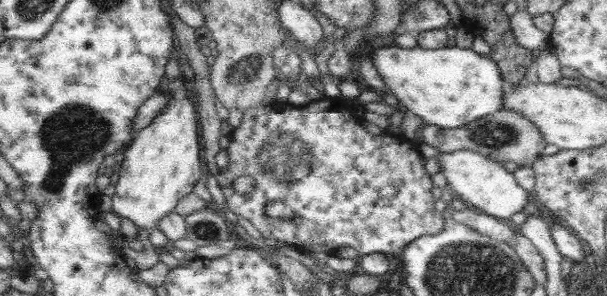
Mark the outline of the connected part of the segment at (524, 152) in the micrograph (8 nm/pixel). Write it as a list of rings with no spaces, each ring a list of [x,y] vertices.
[[[500,110],[495,114],[484,116],[476,122],[456,129],[438,127],[436,125],[422,126],[423,143],[441,152],[471,149],[488,156],[501,164],[510,166],[532,166],[549,143],[534,122],[515,111]]]

